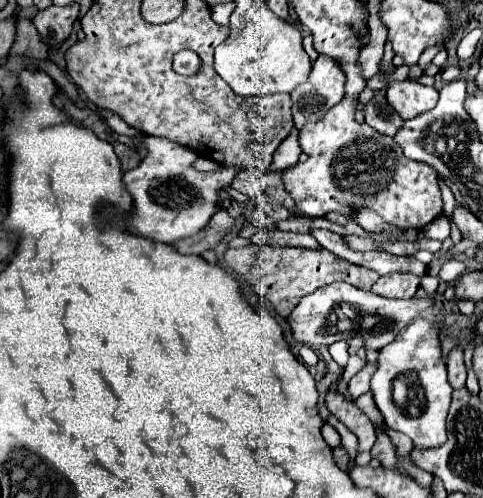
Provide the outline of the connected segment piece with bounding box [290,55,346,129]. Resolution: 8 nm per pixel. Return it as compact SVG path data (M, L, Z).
M328 55L314 61L312 73L306 83L298 85L292 95L294 125L302 129L306 123L316 123L324 113L342 101L346 75L342 67Z

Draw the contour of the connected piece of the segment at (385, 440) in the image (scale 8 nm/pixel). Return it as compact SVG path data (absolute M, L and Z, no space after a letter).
M376 429L376 435L378 435L378 439L376 439L376 443L374 443L372 451L370 451L372 457L378 459L384 467L394 467L394 463L396 463L396 447L394 447L394 443L380 429Z

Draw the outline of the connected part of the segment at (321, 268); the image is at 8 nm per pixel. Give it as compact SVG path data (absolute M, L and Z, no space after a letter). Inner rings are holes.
M248 245L242 249L228 249L224 253L224 261L234 273L238 273L246 283L250 283L254 293L258 293L260 299L266 299L280 317L288 317L304 295L310 295L324 285L344 281L344 283L350 283L358 289L368 291L370 285L374 285L380 277L371 269L346 263L344 259L340 259L332 253L328 255L322 249L304 249L304 247ZM264 249L268 249L266 255L264 255Z

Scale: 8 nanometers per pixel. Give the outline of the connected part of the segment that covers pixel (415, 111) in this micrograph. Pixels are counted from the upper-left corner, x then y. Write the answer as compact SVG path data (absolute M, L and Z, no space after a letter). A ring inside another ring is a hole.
M404 79L404 81L390 83L386 89L386 97L388 97L388 103L396 109L396 113L404 121L408 121L418 117L420 113L434 109L438 101L438 91L418 81Z

